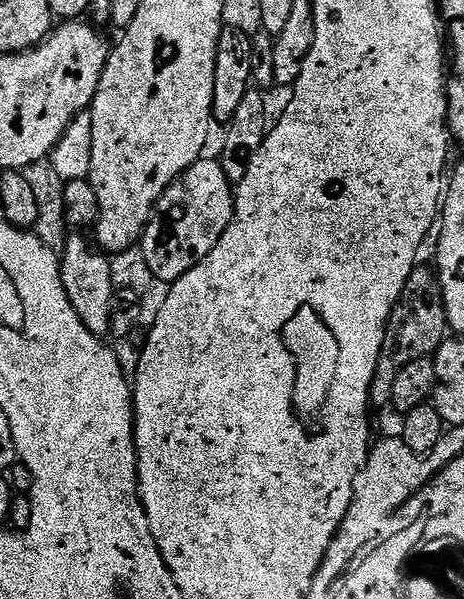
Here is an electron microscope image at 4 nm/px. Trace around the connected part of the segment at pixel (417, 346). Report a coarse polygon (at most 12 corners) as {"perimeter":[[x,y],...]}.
{"perimeter":[[415,268],[386,323],[370,388],[390,405],[396,375],[448,337],[442,287]]}

